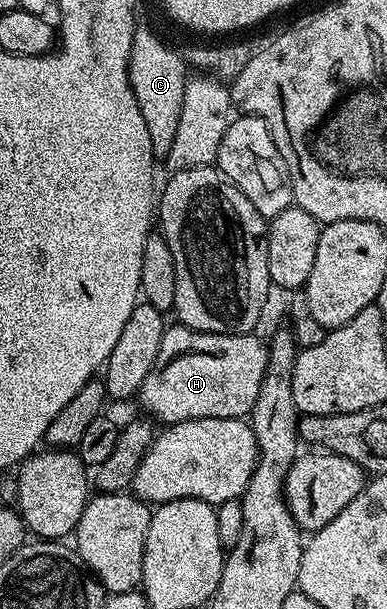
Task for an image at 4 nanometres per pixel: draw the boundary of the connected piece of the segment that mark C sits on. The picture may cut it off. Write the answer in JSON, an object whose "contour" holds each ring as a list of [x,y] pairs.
{"contour":[[[143,24],[136,27],[134,40],[131,42],[128,75],[145,128],[148,129],[150,143],[159,158],[166,157],[175,140],[187,81],[185,71],[187,65],[177,50],[173,51],[163,44],[149,27]]]}

